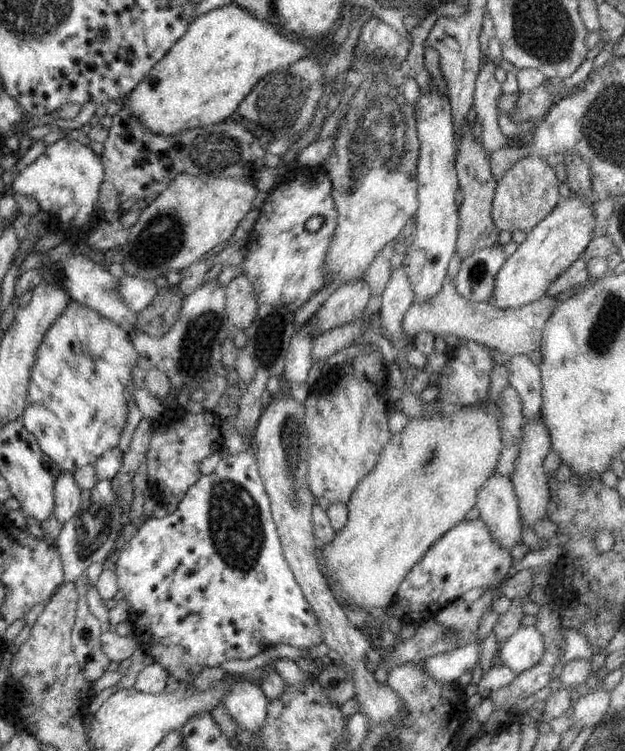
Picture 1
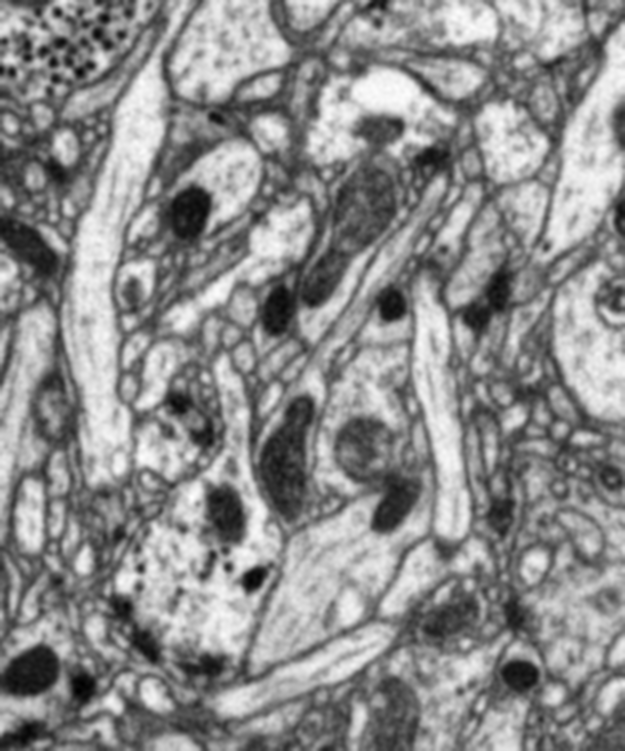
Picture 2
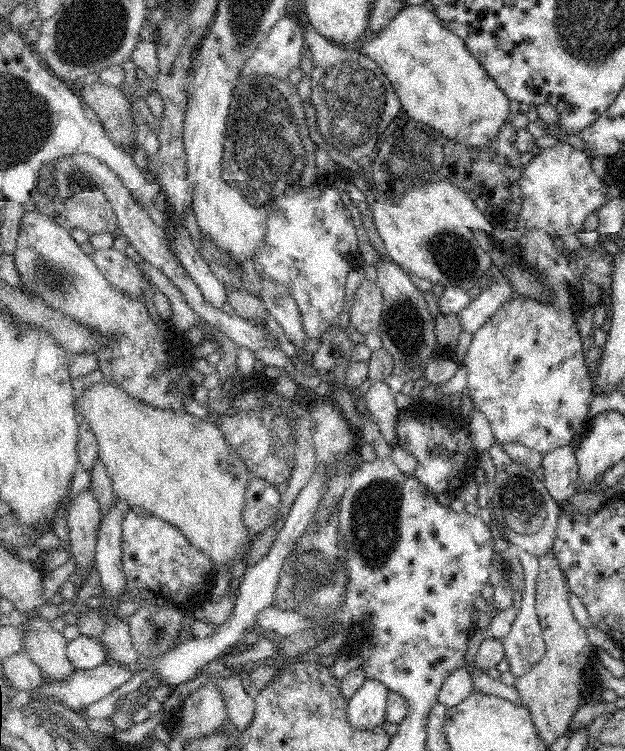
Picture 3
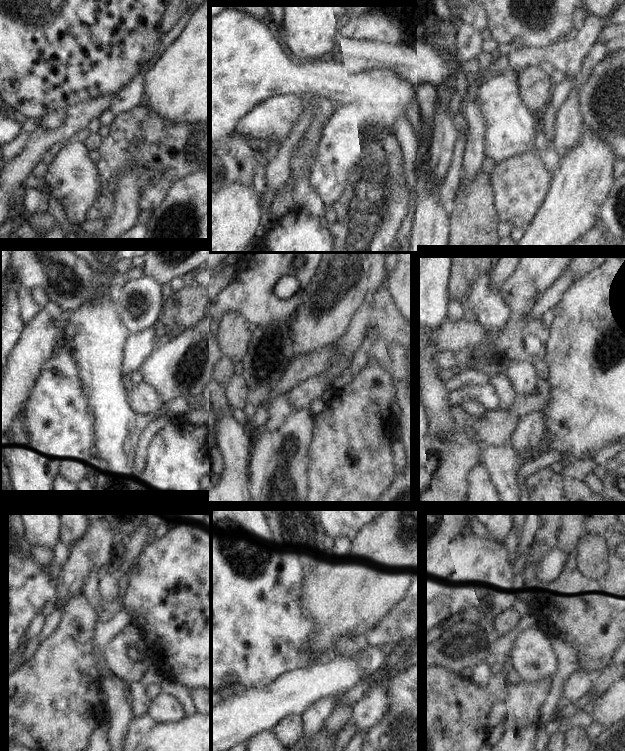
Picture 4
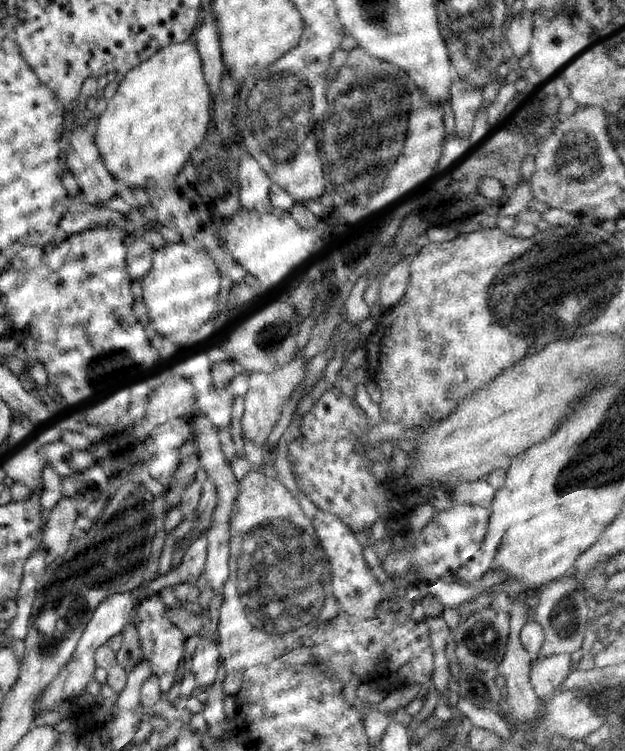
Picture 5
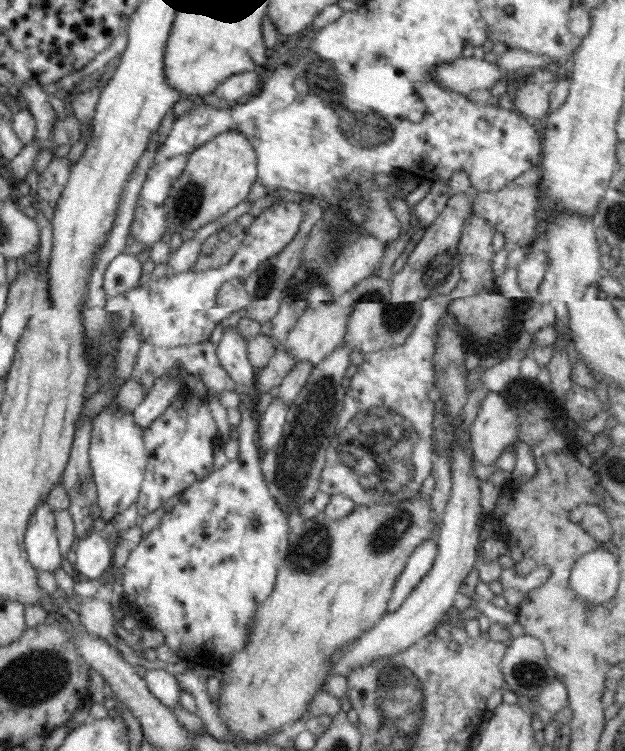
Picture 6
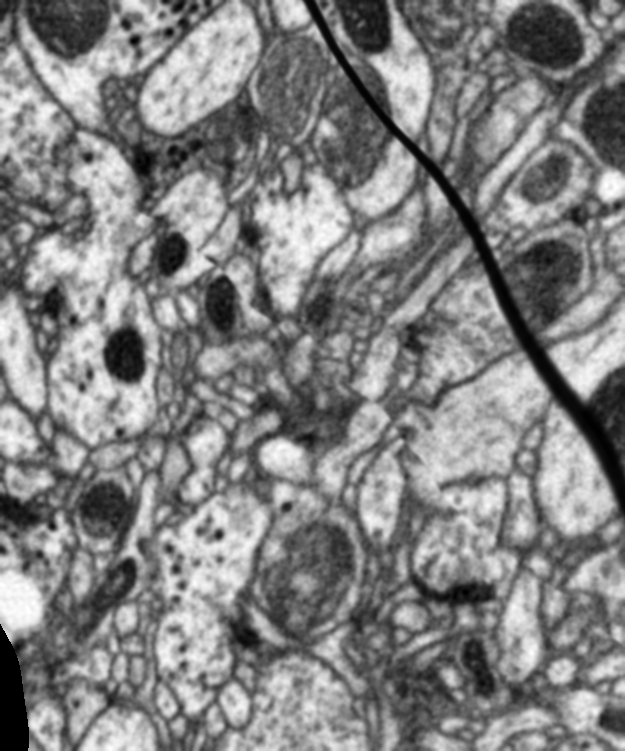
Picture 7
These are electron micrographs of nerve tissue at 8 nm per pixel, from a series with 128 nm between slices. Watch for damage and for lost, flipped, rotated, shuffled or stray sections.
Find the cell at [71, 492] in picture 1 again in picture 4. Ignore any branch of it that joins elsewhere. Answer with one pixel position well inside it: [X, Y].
[73, 524]

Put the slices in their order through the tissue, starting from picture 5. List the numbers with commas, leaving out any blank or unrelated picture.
5, 7, 3, 1, 4, 2, 6

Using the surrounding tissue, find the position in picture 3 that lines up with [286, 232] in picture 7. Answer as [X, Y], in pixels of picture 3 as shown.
[314, 249]

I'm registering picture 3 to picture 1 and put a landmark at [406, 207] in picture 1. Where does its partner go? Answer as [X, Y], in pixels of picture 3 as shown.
[210, 223]

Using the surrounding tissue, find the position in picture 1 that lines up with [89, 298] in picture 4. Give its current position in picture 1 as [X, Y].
[75, 281]

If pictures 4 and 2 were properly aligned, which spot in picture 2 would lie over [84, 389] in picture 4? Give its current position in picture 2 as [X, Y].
[81, 377]

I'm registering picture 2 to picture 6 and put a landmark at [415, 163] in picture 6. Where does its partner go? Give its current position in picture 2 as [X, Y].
[429, 163]

